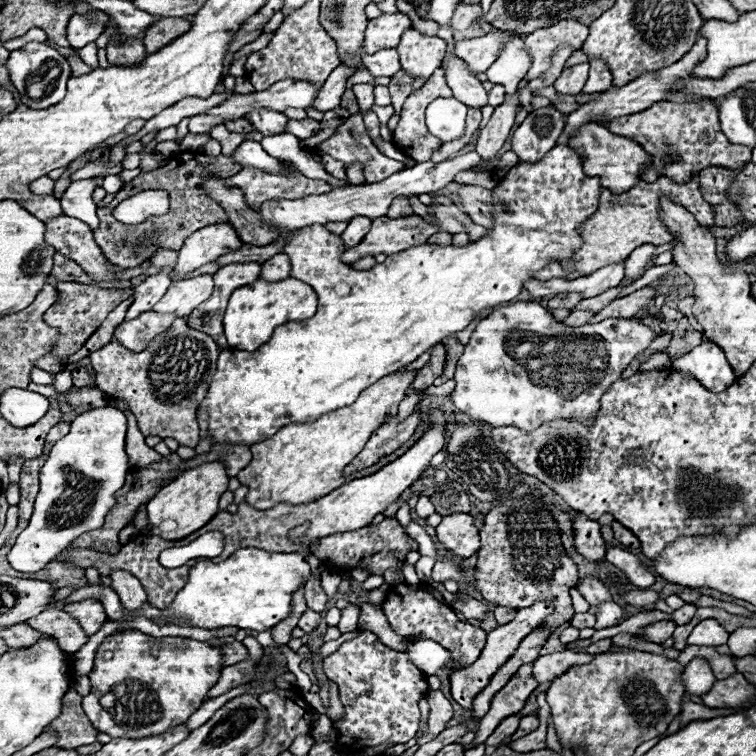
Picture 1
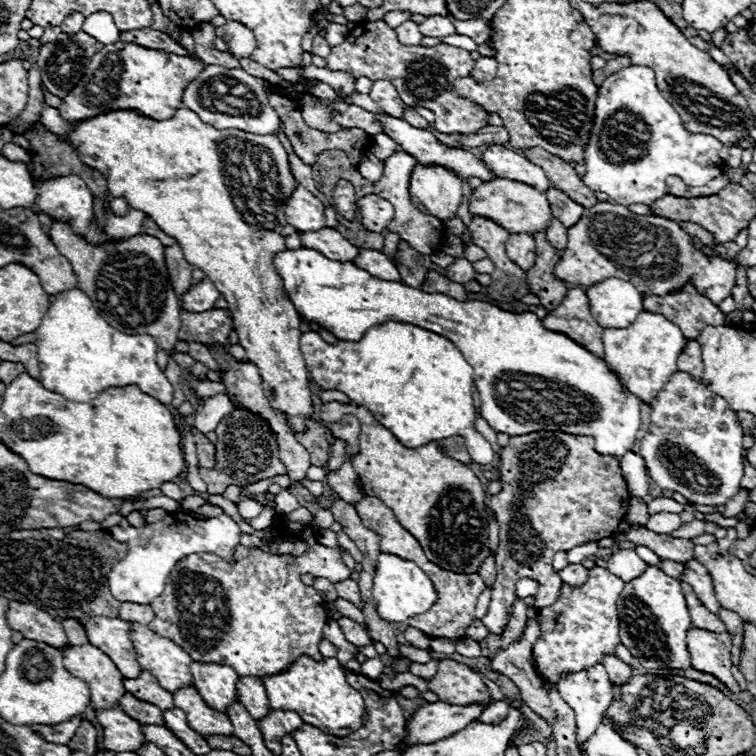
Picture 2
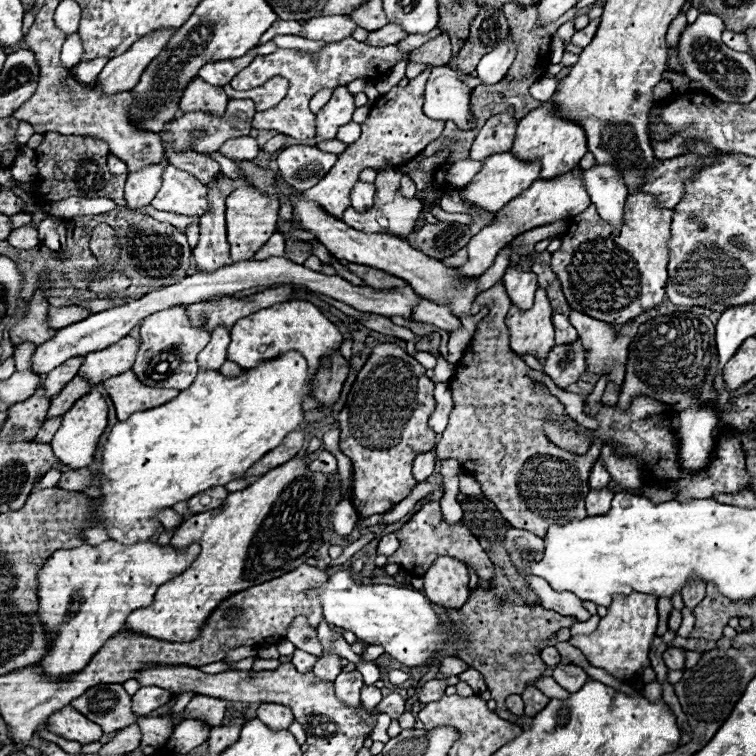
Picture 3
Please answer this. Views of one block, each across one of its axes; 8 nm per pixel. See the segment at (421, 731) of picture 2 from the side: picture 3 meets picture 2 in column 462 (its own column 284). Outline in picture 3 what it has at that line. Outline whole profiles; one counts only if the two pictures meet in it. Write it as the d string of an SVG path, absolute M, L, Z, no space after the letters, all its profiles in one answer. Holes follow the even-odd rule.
M260 704L258 708L258 718L272 730L284 730L290 726L290 722L294 720L292 716L292 710L288 710L286 706L280 706L280 704Z

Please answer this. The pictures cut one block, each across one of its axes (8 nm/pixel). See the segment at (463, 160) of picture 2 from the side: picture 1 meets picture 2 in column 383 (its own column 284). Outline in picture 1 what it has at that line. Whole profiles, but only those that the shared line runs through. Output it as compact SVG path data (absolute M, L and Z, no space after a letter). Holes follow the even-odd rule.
M256 108L256 110L248 112L244 118L248 122L252 122L252 126L264 136L284 132L284 126L288 122L288 118L282 112L274 112L274 110L268 110L268 108Z

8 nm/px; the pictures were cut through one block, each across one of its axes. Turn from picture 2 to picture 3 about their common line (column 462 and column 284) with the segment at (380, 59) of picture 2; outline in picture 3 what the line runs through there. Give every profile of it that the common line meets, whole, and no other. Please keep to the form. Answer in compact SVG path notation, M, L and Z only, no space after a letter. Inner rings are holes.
M346 38L340 42L328 44L320 52L312 52L312 56L304 54L298 56L296 50L282 50L278 48L274 54L268 56L256 56L248 68L244 68L240 74L234 76L230 82L236 90L250 90L256 86L262 86L266 80L272 76L284 76L290 80L290 90L286 98L276 106L266 112L258 112L254 116L254 128L258 130L274 130L278 134L288 134L296 140L308 140L314 136L316 126L314 126L314 114L308 108L310 98L320 90L320 88L336 88L344 86L356 78L380 78L388 70L392 70L400 60L408 60L410 52L400 52L398 46L384 46L384 48L374 48L364 42L358 42L354 38Z

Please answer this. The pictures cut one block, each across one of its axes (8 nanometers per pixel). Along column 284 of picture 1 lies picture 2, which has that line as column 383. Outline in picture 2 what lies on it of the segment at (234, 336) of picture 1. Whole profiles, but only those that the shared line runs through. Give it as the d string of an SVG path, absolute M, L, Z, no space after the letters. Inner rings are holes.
M308 248L284 250L274 258L274 266L284 280L284 292L298 308L298 312L306 320L328 328L336 338L356 342L368 328L394 320L416 324L436 334L444 334L446 338L456 342L458 350L474 370L474 384L480 394L478 412L496 432L522 436L528 432L558 430L574 436L592 436L596 440L596 452L616 458L622 458L622 454L628 452L636 440L636 432L642 422L640 406L644 402L622 384L618 374L608 368L604 358L594 356L590 350L576 344L566 334L544 328L542 320L534 312L514 314L482 300L458 302L446 294L428 294L402 282L376 278L350 262L328 260L320 252Z

